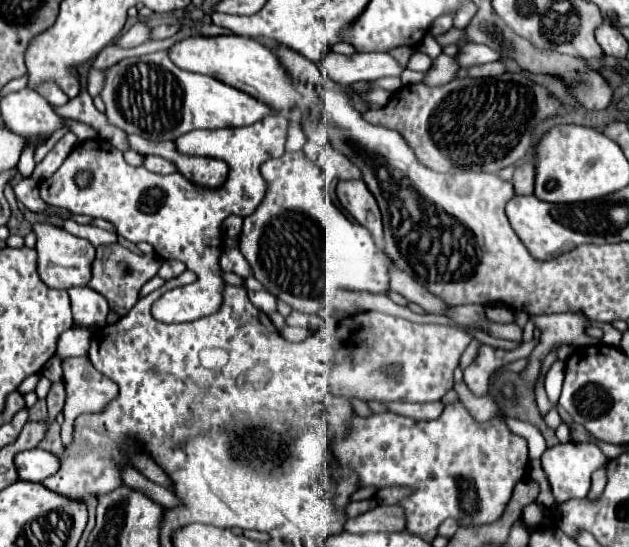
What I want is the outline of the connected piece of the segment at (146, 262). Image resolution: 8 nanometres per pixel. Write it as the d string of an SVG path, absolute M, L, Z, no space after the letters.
M121 244L99 246L97 258L95 258L93 270L91 270L91 280L87 282L87 286L91 290L97 290L99 294L103 294L109 302L109 308L117 316L125 316L137 304L141 286L157 274L159 266L161 266L161 258L155 252L147 254L147 256L137 256L137 254L129 252L127 248L123 248Z

